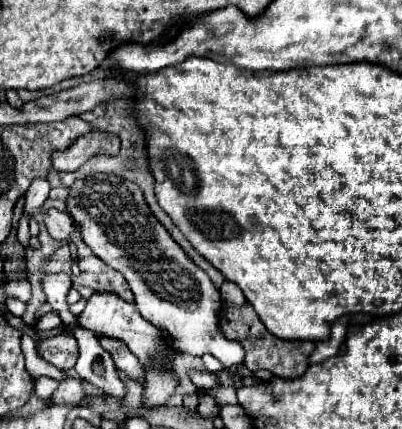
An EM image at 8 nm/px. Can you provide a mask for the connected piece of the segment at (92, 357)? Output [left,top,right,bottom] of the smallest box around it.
[75,327,125,397]

